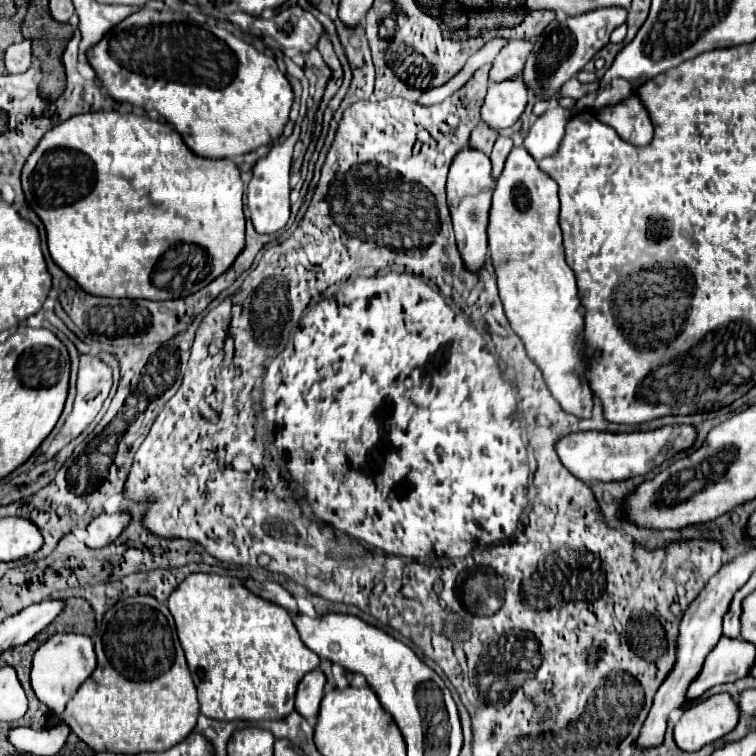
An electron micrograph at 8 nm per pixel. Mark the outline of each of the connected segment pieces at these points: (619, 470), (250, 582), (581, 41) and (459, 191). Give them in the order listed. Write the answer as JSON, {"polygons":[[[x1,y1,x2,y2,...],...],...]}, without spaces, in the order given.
{"polygons":[[[671,424,661,426,649,432,575,432,563,436,557,442,557,454,563,466,583,482,613,482,629,480,633,476,645,476,649,470,661,466,665,460,671,460,679,452,693,448,697,440,697,428,691,424]],[[247,578,247,580,243,580,243,584,245,584,251,592,255,592,257,596,263,596,263,598,275,602,275,604,283,606,283,608,289,610,289,612,297,612,295,598,293,598,281,584,269,582,269,580,259,582,259,580,255,580,255,578]],[[599,8,595,12,571,16,563,22,553,22,545,28,543,36,535,42,527,64,525,64,525,82,529,84,529,90,533,90,537,96,551,98,559,92,561,84,567,82,571,76,575,76,607,42,611,32,621,26,627,20,627,10,623,8]],[[465,146,453,158,447,176,447,204,453,218,455,238,461,252,461,258,469,270,479,270,485,262,487,252,487,226,491,210,491,194,495,190,495,178,491,176,491,160,483,152,473,152]]]}

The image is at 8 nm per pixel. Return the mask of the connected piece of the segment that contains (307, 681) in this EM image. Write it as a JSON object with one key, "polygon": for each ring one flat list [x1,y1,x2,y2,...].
{"polygon":[[321,670,309,672,299,682,295,710,301,712,301,716,305,716,305,718,317,718,319,704,323,698,323,688,325,688,325,674]]}

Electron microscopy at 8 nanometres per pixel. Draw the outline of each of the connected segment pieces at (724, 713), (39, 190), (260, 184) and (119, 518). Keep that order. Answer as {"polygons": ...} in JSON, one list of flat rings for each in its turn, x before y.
{"polygons":[[[717,694,687,708,675,724,673,738,683,752,695,752,731,732,737,720,737,702,729,694]],[[97,110,97,112,85,112,77,114,59,126,51,128,39,146,33,150,33,154,27,158,21,174,25,198,29,206,37,212,37,216,43,220,47,230,47,244,53,262,69,274,85,292,95,296,111,296,111,298,147,298,147,300,171,300,175,296,189,296,205,284,211,284,221,272,227,272,233,264,233,260,241,254,245,248,245,216,243,216,243,180,239,166,229,158,211,159,201,158,193,154,185,142,181,140,179,132,169,126,167,122,155,122,147,114,137,116,133,112,121,114,117,110]],[[299,128,285,138,283,142,275,144,265,158,261,158,253,168,253,178,249,182,247,190,247,206,251,210,253,226,259,234,275,234,281,230,291,214,291,200,289,200,289,172,291,172,291,158,293,158,293,146,299,140]],[[121,512,121,514,101,514,97,516,89,526,87,526,87,538,85,544,89,548,103,548,107,544,111,544,121,530,127,526,129,522,129,514]]]}

